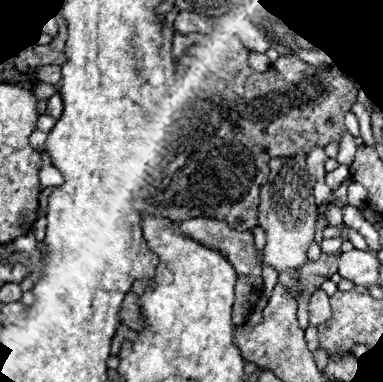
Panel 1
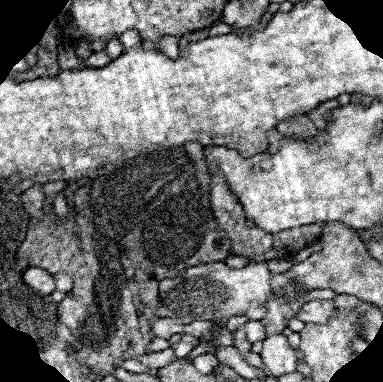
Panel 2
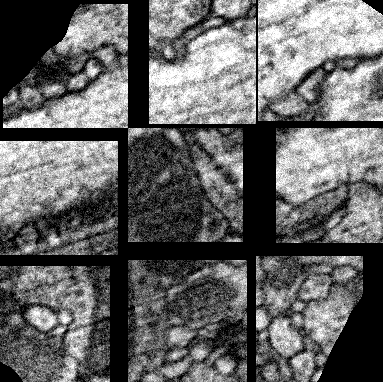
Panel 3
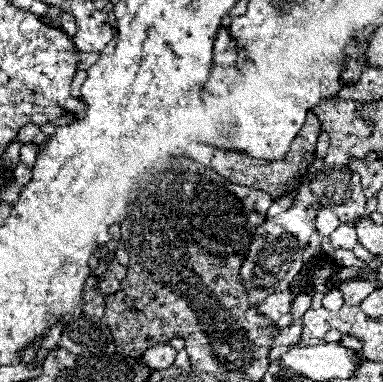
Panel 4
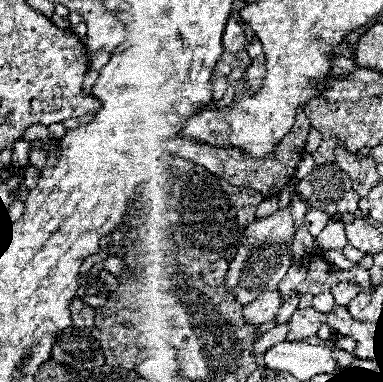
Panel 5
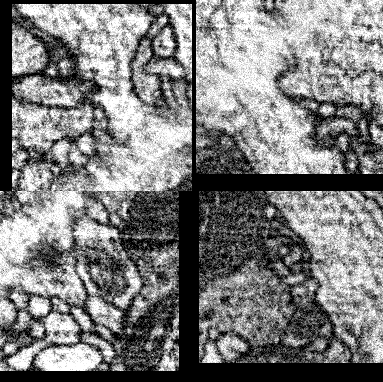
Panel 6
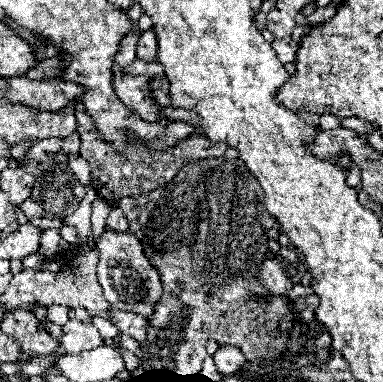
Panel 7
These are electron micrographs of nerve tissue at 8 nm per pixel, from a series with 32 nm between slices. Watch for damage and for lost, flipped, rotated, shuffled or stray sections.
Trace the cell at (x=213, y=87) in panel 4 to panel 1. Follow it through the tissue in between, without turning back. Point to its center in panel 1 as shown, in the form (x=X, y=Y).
(x=128, y=314)

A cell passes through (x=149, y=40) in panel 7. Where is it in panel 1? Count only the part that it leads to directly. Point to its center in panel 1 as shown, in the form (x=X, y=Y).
(x=122, y=333)

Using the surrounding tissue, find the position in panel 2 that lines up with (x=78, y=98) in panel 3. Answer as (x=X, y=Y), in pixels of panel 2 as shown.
(x=94, y=76)

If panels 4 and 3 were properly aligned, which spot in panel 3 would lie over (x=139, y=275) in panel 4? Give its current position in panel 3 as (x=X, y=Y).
(x=80, y=242)

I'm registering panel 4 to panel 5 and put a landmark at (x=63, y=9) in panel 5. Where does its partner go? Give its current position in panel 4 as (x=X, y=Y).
(x=52, y=8)

